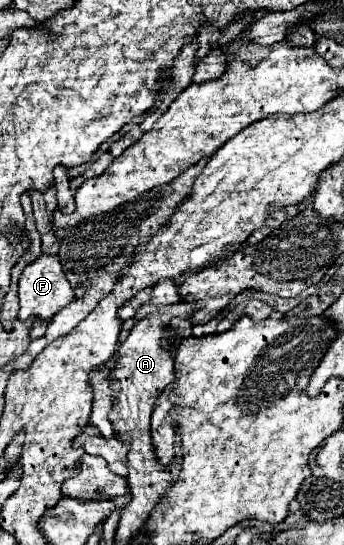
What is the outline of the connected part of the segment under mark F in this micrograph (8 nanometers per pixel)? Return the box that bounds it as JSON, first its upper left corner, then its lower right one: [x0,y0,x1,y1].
[19,253,75,319]

